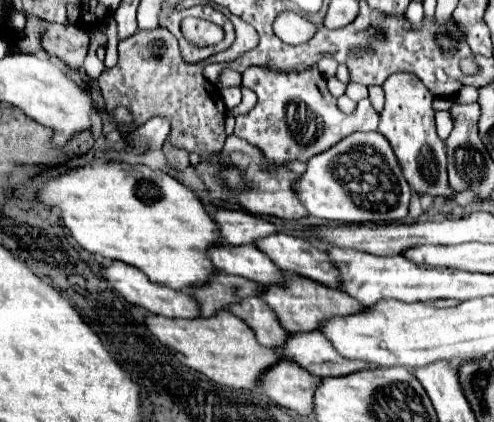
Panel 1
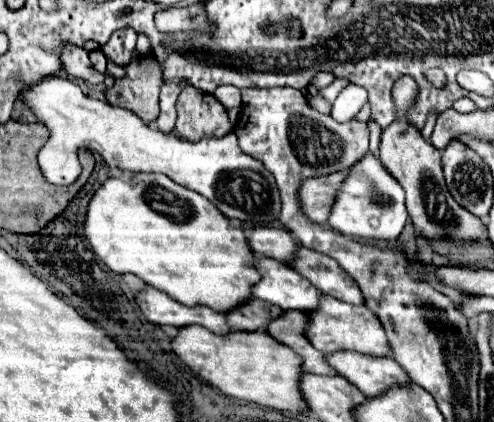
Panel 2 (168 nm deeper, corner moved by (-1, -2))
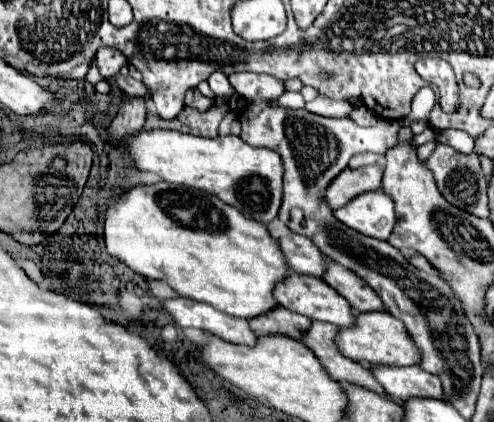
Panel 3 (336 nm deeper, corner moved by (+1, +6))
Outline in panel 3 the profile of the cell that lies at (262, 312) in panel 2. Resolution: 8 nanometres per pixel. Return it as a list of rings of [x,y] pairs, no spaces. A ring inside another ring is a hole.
[[[282,306],[250,320],[250,328],[256,336],[276,336],[278,334],[278,336],[288,336],[294,340],[302,340],[302,332],[306,332],[310,324],[312,324],[310,318],[290,312]]]

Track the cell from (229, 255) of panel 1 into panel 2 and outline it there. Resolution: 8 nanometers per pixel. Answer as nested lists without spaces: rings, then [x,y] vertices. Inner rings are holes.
[[[256,258],[254,268],[260,272],[260,282],[252,286],[252,294],[260,300],[266,300],[270,304],[280,306],[282,310],[300,310],[300,312],[310,312],[318,308],[318,290],[312,288],[312,284],[302,278],[298,272],[294,272],[290,266],[280,264],[278,260],[270,258]]]

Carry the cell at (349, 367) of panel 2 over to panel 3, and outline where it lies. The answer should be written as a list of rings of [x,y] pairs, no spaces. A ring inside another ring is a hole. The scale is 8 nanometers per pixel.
[[[376,366],[370,370],[390,396],[402,400],[410,400],[410,396],[418,396],[418,398],[436,398],[446,402],[446,394],[438,376],[422,370],[420,366],[410,366],[410,368]]]

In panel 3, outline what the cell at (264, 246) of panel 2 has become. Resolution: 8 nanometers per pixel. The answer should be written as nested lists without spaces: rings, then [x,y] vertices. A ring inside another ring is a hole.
[[[290,234],[286,238],[280,238],[280,248],[294,272],[314,276],[320,280],[324,278],[324,272],[326,272],[324,256],[306,236]]]

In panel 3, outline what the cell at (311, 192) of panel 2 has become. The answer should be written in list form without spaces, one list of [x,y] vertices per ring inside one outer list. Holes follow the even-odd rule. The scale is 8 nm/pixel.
[[[372,164],[358,170],[346,168],[326,190],[326,200],[332,210],[348,204],[354,196],[360,196],[362,192],[380,190],[382,186],[382,172],[384,164]]]

